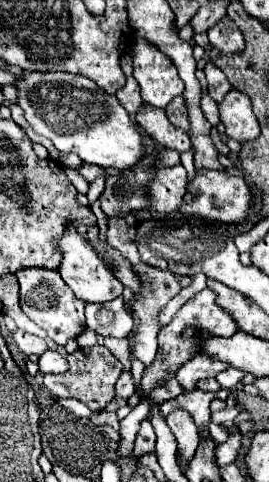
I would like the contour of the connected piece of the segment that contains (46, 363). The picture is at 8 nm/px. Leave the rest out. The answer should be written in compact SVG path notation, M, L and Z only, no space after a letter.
M47 350L41 358L39 358L39 370L43 374L63 374L69 370L69 362L53 350Z

